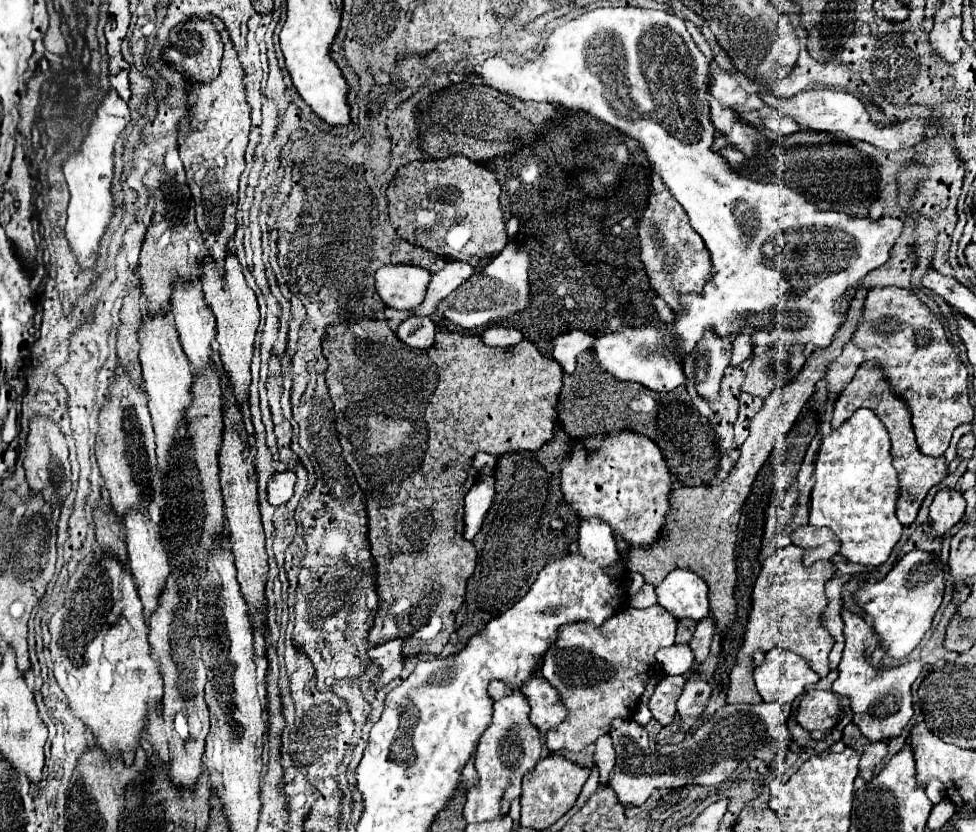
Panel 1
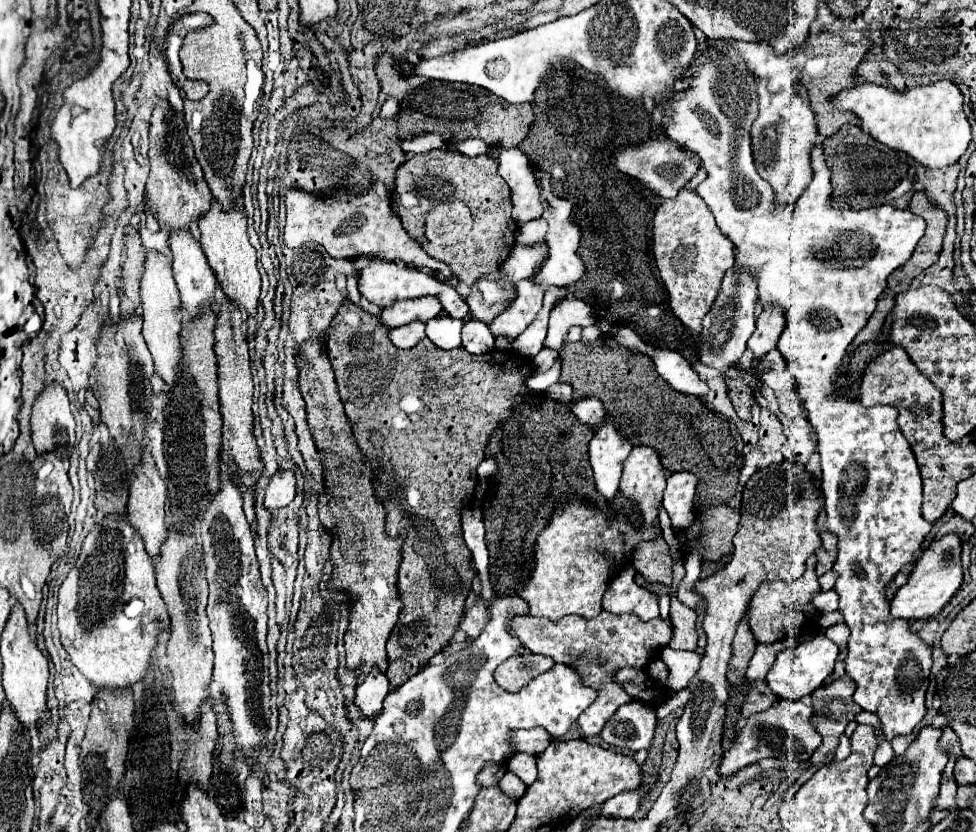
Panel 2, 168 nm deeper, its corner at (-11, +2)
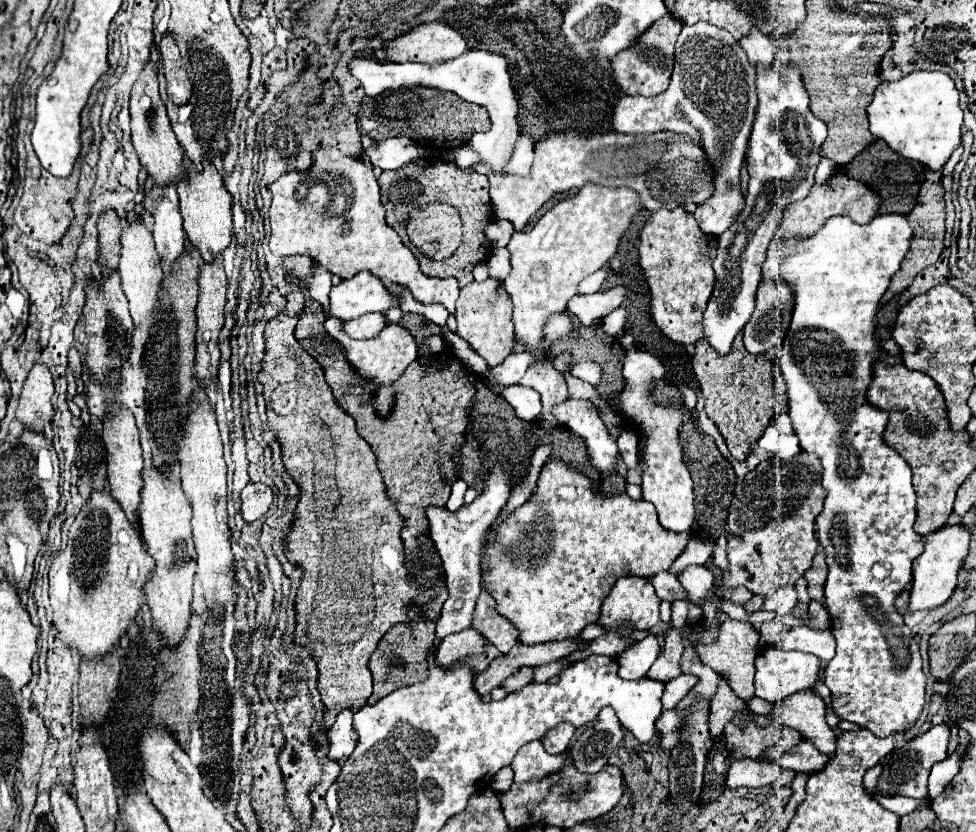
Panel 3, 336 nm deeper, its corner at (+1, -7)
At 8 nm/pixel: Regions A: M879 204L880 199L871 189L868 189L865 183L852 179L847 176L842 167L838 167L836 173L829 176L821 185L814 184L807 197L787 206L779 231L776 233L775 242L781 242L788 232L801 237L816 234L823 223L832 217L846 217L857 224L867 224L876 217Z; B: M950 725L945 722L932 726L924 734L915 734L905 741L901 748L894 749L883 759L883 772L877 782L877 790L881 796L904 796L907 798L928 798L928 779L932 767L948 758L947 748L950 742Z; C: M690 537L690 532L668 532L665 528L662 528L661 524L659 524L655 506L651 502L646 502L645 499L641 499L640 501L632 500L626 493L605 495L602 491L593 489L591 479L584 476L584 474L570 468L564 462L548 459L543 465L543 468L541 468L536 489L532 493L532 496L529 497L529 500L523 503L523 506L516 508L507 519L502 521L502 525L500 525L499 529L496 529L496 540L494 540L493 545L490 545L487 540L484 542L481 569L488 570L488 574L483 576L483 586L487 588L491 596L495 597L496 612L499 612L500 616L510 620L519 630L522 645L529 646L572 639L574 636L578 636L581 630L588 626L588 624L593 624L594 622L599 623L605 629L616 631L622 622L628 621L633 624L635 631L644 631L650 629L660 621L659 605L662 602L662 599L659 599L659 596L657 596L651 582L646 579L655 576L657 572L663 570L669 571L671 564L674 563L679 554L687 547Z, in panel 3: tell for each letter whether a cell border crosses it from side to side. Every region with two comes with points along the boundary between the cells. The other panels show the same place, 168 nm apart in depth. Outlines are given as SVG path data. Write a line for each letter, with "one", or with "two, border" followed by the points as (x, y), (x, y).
A: one
B: one
C: two, border (645, 579), (636, 575), (622, 576), (602, 600), (597, 618), (598, 622)

